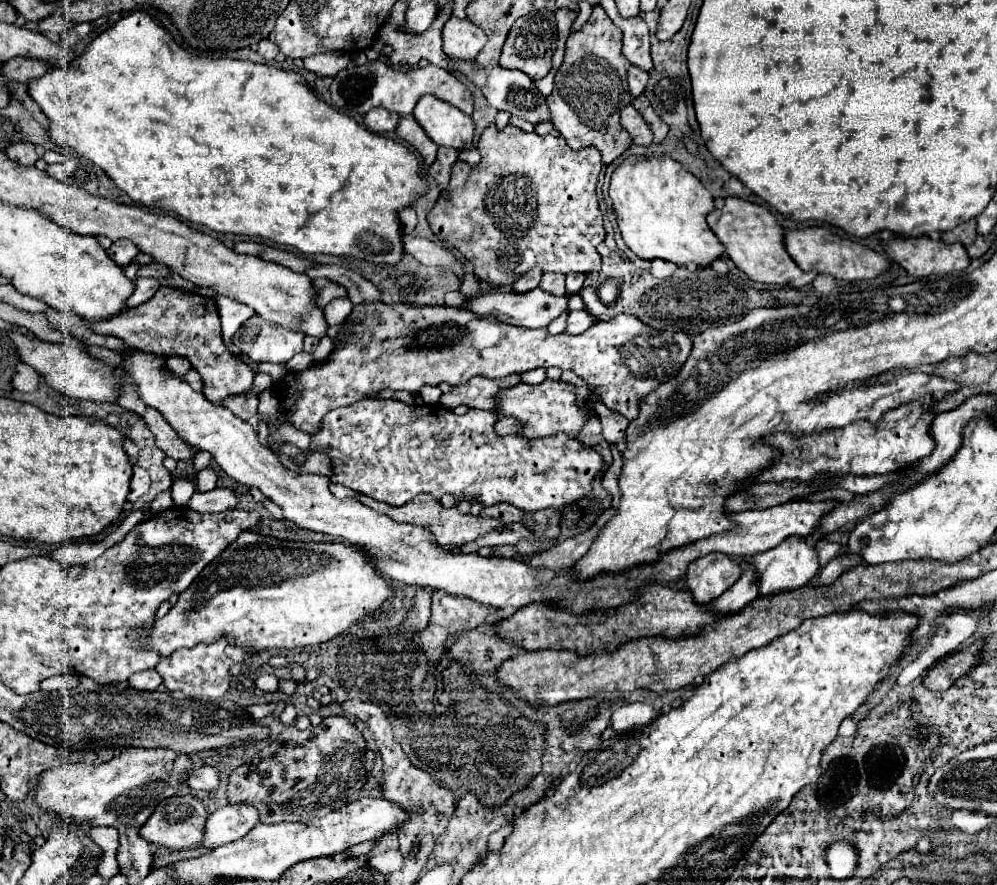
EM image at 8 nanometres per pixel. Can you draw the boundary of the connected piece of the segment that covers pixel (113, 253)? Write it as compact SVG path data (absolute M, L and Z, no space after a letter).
M119 239L119 241L115 241L109 249L107 249L107 255L119 265L119 267L127 267L135 257L137 257L137 253L139 253L139 249L131 243L131 241L127 241L127 239Z

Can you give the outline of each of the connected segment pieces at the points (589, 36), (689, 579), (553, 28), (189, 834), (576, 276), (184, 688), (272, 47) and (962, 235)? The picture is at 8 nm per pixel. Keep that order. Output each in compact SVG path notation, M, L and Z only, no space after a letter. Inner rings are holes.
M595 5L591 19L579 31L569 35L565 59L555 73L553 93L547 97L551 121L567 145L571 149L589 145L597 147L605 165L615 161L631 145L631 135L627 135L619 123L619 111L631 103L627 85L627 69L631 63L623 55L621 47L623 31L607 17L601 5Z
M711 553L695 559L687 569L685 583L691 595L695 595L695 603L709 603L727 591L741 577L739 565L725 553Z
M537 11L527 17L519 17L511 31L509 37L503 45L503 55L499 59L499 65L505 69L519 69L529 79L537 81L543 79L551 71L551 59L557 49L557 25L555 25L555 13L551 11Z
M173 795L155 807L153 815L147 819L147 823L141 829L141 837L145 837L153 845L161 845L171 851L199 847L199 843L203 843L203 825L207 821L207 815L209 813L201 799L193 795ZM173 801L181 801L181 803L173 805Z
M569 273L565 276L566 291L568 294L578 293L584 284L585 274L582 273Z
M217 639L215 643L199 643L191 649L175 651L175 655L169 655L161 659L155 667L155 671L163 677L163 685L171 693L183 693L185 697L195 699L219 699L227 693L231 685L231 665L249 661L257 651L251 651L251 647L235 647L235 643L227 643L225 639Z
M263 39L261 43L259 43L259 55L263 57L263 59L267 59L267 61L273 61L275 59L275 55L279 53L279 47L275 45L275 43L271 43L269 39Z
M967 221L967 223L961 223L957 229L951 229L951 231L945 231L941 233L941 239L947 241L947 243L961 243L961 245L971 245L973 239L977 237L977 231L975 231L975 221Z

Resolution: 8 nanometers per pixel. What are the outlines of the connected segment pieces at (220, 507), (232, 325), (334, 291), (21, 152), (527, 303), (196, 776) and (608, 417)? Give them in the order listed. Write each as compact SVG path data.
M215 487L205 493L197 491L187 505L199 513L221 513L225 509L235 509L237 503L239 503L239 493L235 489Z
M217 295L215 301L217 301L217 307L219 307L223 339L229 341L235 335L235 331L241 327L241 323L247 321L251 315L255 315L255 311L251 311L251 307L237 303L233 299L227 299L223 295Z
M315 279L315 281L313 281L313 287L317 289L317 293L315 293L315 303L317 303L317 307L321 307L321 309L323 309L333 297L343 297L343 295L347 295L345 287L337 285L337 283L329 281L329 279Z
M15 143L15 145L7 147L5 153L7 153L7 157L11 161L17 161L21 165L35 165L35 161L39 159L37 149L31 143Z
M533 289L525 295L519 293L503 293L503 291L485 291L485 293L477 293L475 297L467 297L461 303L461 309L467 309L471 313L475 313L477 317L495 317L503 323L509 325L523 325L523 327L547 327L553 319L557 319L561 313L569 313L569 297L557 297L553 293L547 293L543 289Z
M199 767L193 769L187 777L187 783L191 789L203 789L203 791L215 791L221 785L219 771L215 767Z
M603 403L593 405L593 409L597 409L597 415L599 415L599 419L601 419L603 437L605 437L609 443L621 445L629 421L627 421L623 415L619 415L617 411L611 411L609 407L605 407Z

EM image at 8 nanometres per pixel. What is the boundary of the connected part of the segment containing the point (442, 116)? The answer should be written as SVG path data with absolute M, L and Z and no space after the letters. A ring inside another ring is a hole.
M423 95L419 99L413 117L423 127L427 137L437 145L463 151L473 143L473 119L433 95Z

